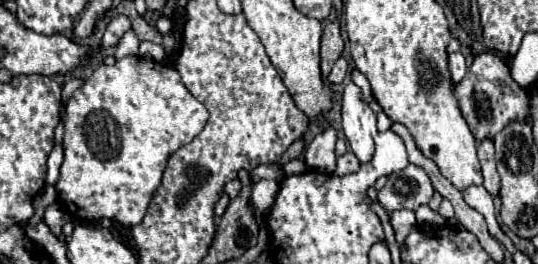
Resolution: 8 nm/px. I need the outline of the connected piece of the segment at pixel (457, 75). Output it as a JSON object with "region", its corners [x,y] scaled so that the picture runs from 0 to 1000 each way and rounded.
{"region":[[[836,201],[833,208],[833,261],[840,277],[840,307],[844,314],[855,314],[866,284],[866,231],[862,231],[862,208],[859,201]]]}

